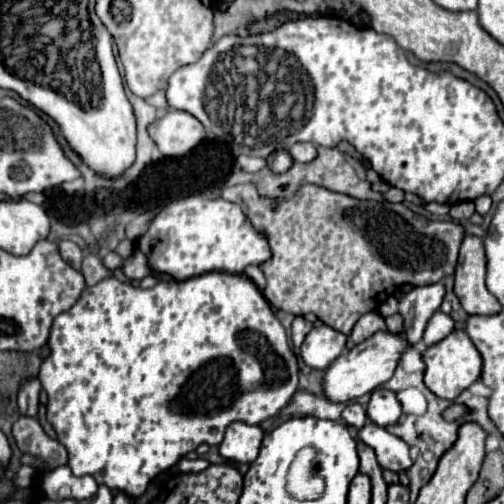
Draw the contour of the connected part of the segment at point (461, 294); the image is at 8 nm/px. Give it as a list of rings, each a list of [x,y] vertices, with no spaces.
[[[466,235],[462,241],[454,293],[468,315],[496,315],[502,311],[502,305],[486,287],[486,251],[480,237]]]

